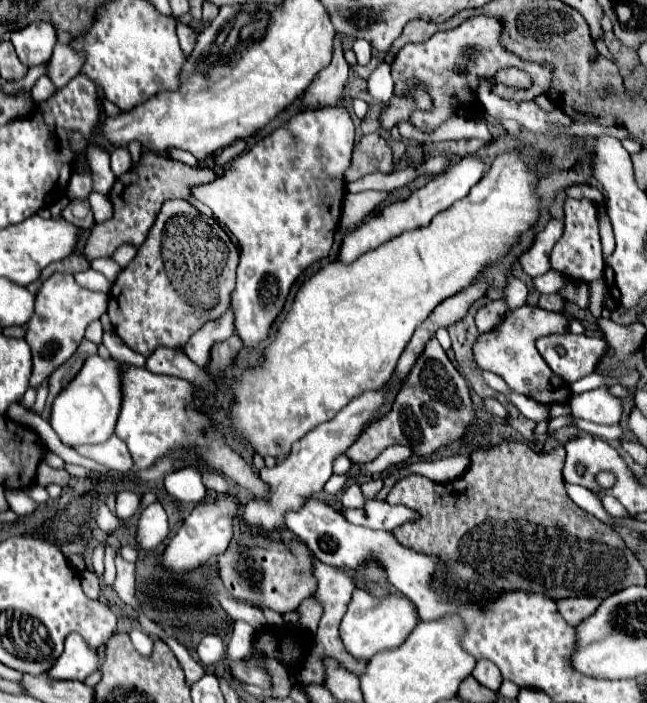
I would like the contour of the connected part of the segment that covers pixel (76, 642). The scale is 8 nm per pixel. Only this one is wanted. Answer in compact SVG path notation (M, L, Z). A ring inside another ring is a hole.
M70 633L64 641L64 653L54 663L54 667L48 671L54 679L72 679L72 681L84 681L90 673L98 669L98 653L94 647L90 647L78 633Z

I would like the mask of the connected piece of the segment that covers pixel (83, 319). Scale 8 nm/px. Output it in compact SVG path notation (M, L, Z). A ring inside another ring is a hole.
M54 273L42 281L42 287L36 293L34 315L28 321L28 329L24 337L32 349L32 361L34 361L34 369L30 377L32 387L42 385L54 369L58 369L64 361L72 357L78 343L84 339L86 327L106 313L106 305L108 305L106 293L82 289L72 275Z

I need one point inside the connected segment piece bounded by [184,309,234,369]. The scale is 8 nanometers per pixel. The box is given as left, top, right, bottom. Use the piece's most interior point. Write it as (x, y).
(198, 348)

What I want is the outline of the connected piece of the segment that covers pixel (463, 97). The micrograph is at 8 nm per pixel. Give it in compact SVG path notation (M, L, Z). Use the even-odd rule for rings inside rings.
M478 15L478 17L466 19L456 29L434 33L424 43L408 43L406 47L402 47L402 51L398 53L398 57L392 63L392 77L396 81L394 93L398 95L408 89L408 85L404 83L406 79L418 79L418 81L424 81L424 89L434 99L434 111L412 115L410 121L416 127L420 127L422 131L434 131L442 121L446 121L452 115L460 115L460 113L470 115L470 117L482 115L482 111L478 109L478 97L476 97L478 75L496 77L496 73L506 67L516 67L516 69L528 73L532 83L530 83L530 87L508 87L508 85L496 83L494 93L498 93L500 97L520 103L520 101L530 101L536 95L542 95L548 91L550 65L526 63L526 61L514 57L512 53L506 53L506 49L502 49L498 45L498 37L502 35L500 29L502 29L500 21L486 17L486 15Z

